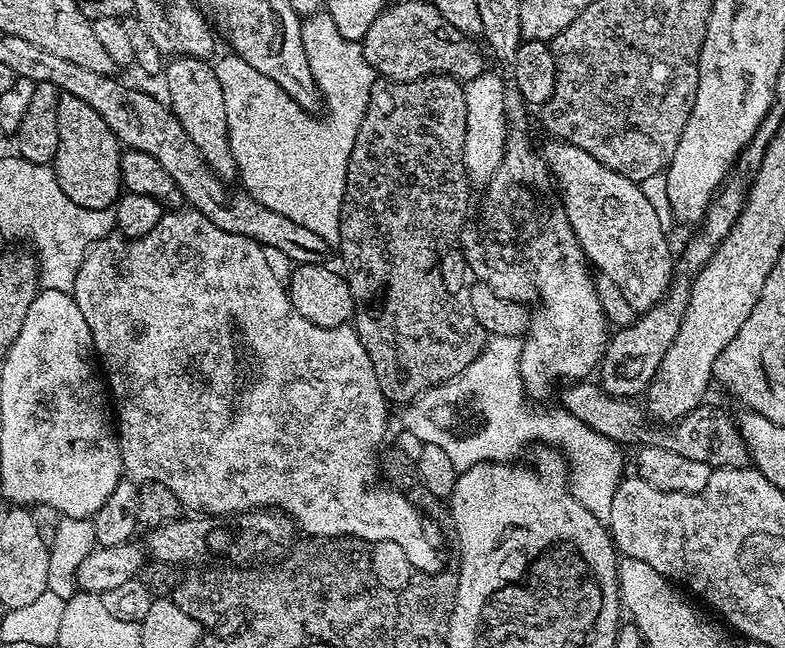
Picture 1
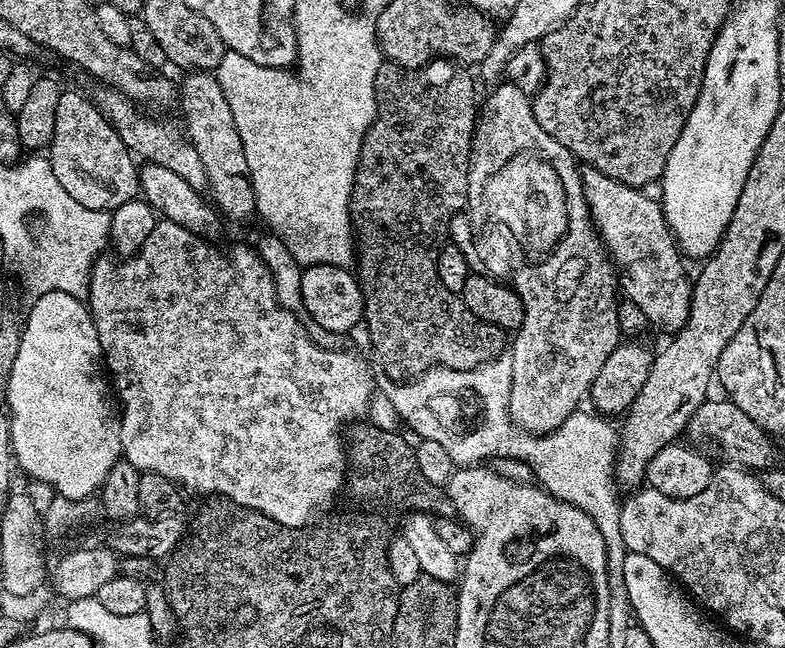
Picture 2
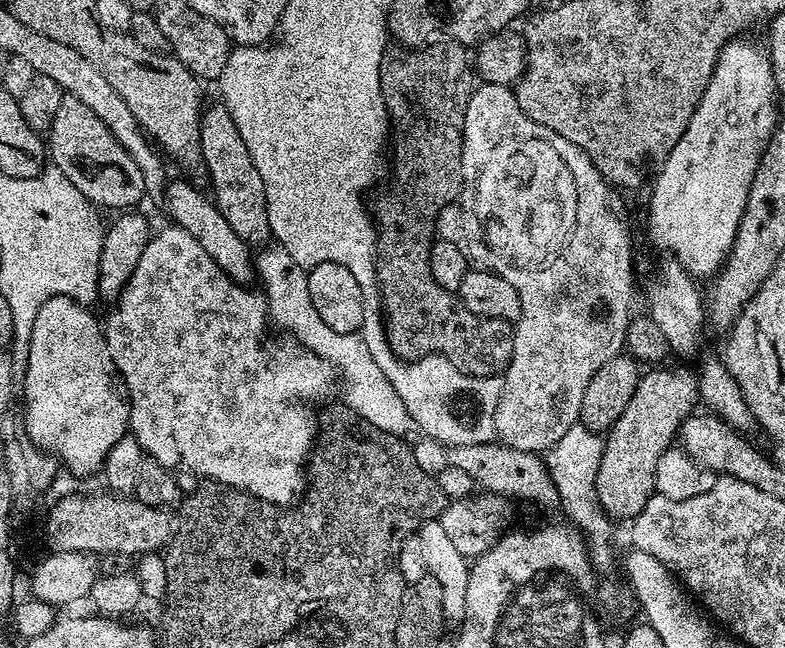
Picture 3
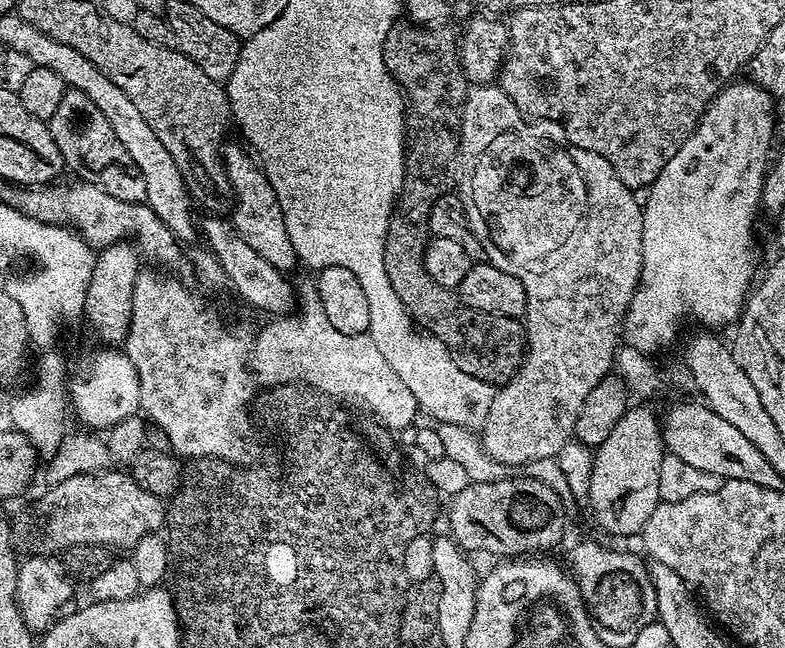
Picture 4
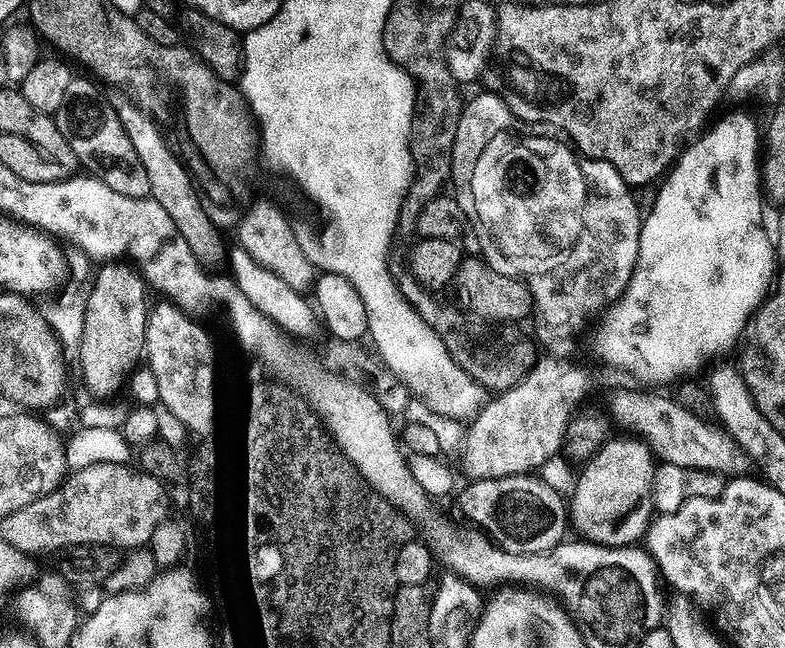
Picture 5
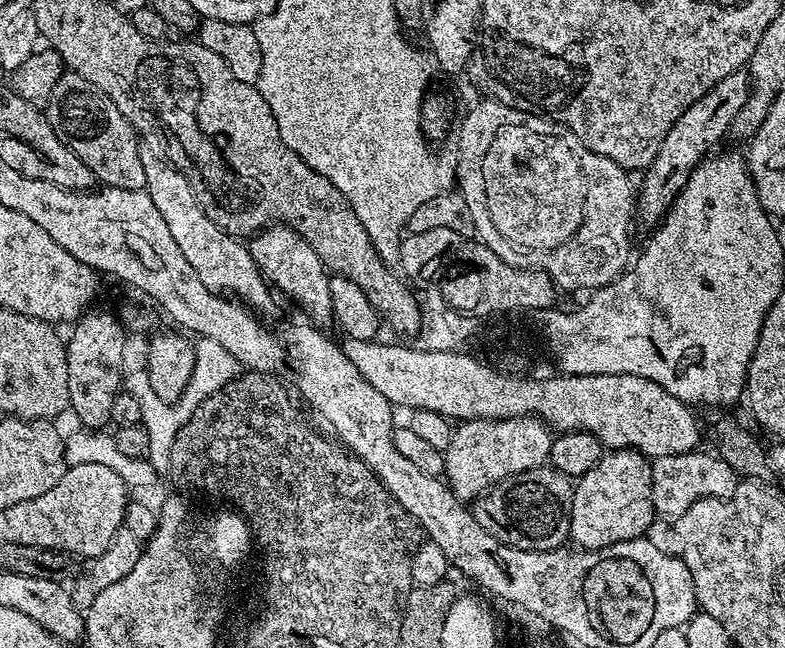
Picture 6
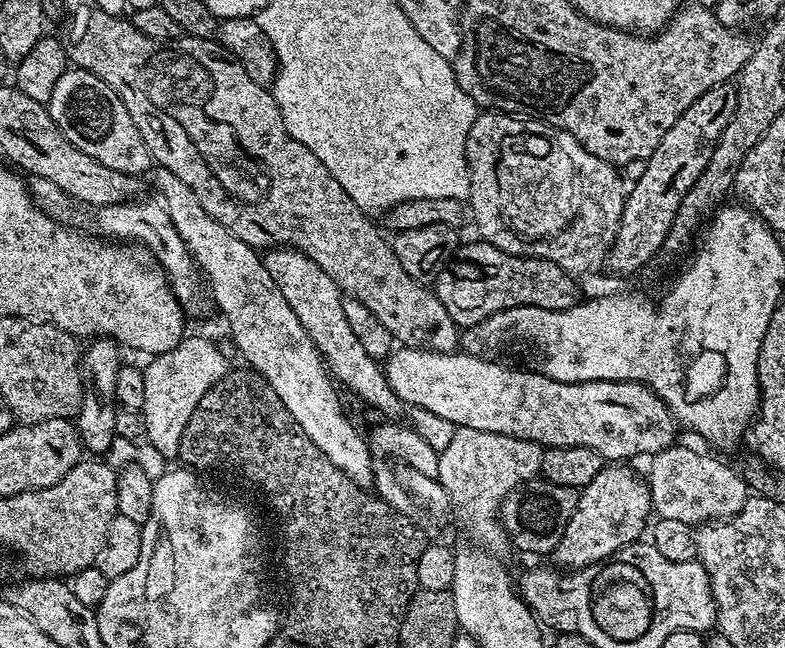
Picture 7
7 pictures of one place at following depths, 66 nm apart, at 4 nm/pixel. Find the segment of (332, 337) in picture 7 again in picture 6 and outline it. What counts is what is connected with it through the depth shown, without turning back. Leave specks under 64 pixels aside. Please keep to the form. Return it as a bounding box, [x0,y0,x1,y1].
[247,224,332,326]

